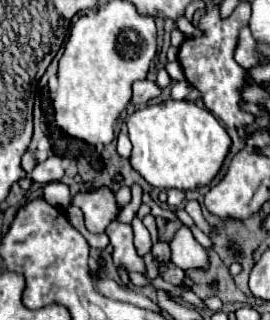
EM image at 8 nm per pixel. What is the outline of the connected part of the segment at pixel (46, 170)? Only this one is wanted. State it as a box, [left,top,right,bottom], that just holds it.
[32,155,64,183]

